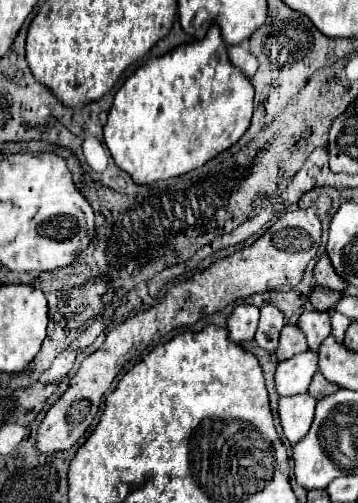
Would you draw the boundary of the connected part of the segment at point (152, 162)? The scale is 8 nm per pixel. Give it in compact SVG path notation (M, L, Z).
M213 26L203 40L181 44L159 58L147 60L115 94L109 122L105 124L105 144L115 164L127 172L135 184L151 184L187 174L231 148L247 132L253 116L255 90L251 80L229 62L219 34L219 28Z

